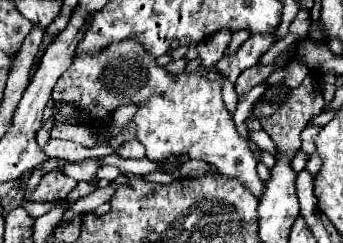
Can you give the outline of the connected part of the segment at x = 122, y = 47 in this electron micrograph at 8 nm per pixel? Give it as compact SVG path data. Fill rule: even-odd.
M135 40L113 44L95 58L75 56L69 70L55 84L51 96L55 102L75 102L79 106L77 116L57 116L57 122L77 122L79 118L97 118L103 122L117 106L137 102L141 104L133 118L137 122L137 140L145 146L149 160L163 162L171 156L187 154L193 160L215 164L223 176L239 180L257 198L261 198L265 190L265 182L257 174L257 160L253 158L249 144L237 134L233 116L225 108L221 84L207 82L203 70L183 72L173 78L165 72L165 68L159 68L155 58L149 56ZM229 124L231 140L217 140Z

